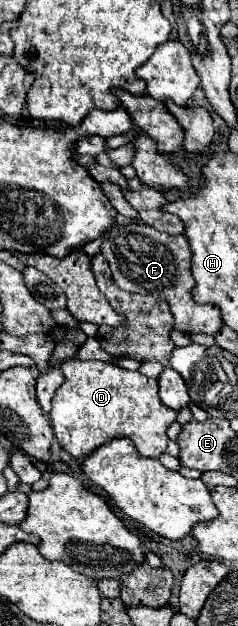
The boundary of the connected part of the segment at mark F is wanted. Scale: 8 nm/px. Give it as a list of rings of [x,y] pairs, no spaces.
[[[144,223],[112,225],[100,245],[100,253],[106,257],[114,283],[130,293],[156,295],[170,303],[174,317],[174,329],[180,333],[206,333],[214,335],[222,327],[222,315],[218,307],[206,303],[198,305],[192,299],[194,277],[190,273],[190,247],[184,235],[168,235]]]

